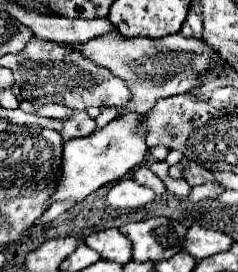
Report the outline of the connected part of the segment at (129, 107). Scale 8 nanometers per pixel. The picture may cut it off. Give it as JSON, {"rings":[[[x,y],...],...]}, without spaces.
{"rings":[[[108,33],[94,37],[88,43],[74,43],[70,47],[80,55],[84,55],[86,59],[94,61],[98,67],[104,67],[116,77],[124,79],[124,83],[132,93],[132,99],[124,107],[116,109],[118,117],[128,113],[150,111],[150,107],[154,107],[158,99],[190,91],[200,83],[200,73],[208,67],[214,67],[220,61],[218,51],[208,47],[208,43],[198,41],[194,37],[184,37],[182,33],[166,35],[160,39],[150,39],[150,37],[126,39],[122,35]]]}

